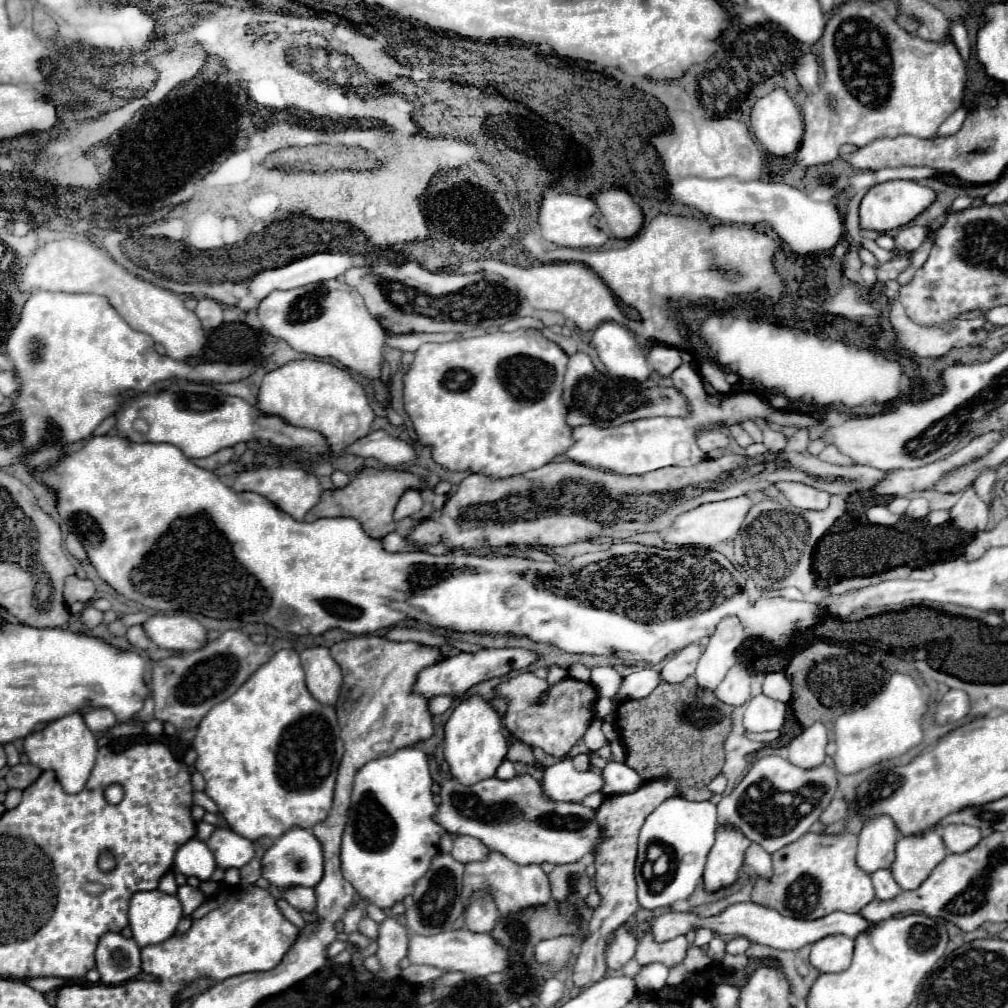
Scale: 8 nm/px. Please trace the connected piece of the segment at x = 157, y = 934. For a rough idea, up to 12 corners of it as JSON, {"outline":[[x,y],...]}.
{"outline":[[137,892],[129,926],[139,948],[171,938],[177,896]]}

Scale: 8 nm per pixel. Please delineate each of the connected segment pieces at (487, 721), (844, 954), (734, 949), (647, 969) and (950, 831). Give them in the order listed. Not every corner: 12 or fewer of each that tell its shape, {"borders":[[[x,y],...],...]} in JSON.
{"borders":[[[481,696],[445,724],[445,760],[463,786],[493,778],[507,754]],[[849,936],[817,940],[811,964],[819,972],[843,972],[853,958]],[[749,938],[727,942],[727,954],[745,954],[753,942]],[[651,962],[637,972],[637,986],[661,990],[665,986],[669,968]],[[975,826],[939,828],[947,850],[969,852],[981,840]]]}

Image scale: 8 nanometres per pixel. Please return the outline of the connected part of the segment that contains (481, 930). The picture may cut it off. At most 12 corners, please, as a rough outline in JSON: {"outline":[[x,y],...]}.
{"outline":[[487,892],[465,910],[465,928],[487,934],[499,914]]}

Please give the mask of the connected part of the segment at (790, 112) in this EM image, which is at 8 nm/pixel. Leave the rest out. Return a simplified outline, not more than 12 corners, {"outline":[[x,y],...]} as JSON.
{"outline":[[783,88],[753,106],[751,130],[775,156],[803,136],[797,102]]}

